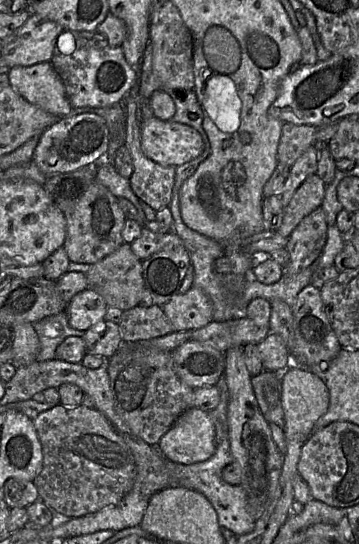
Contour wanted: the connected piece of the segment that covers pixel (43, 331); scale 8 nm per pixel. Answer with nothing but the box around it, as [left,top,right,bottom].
[33,311,85,361]

